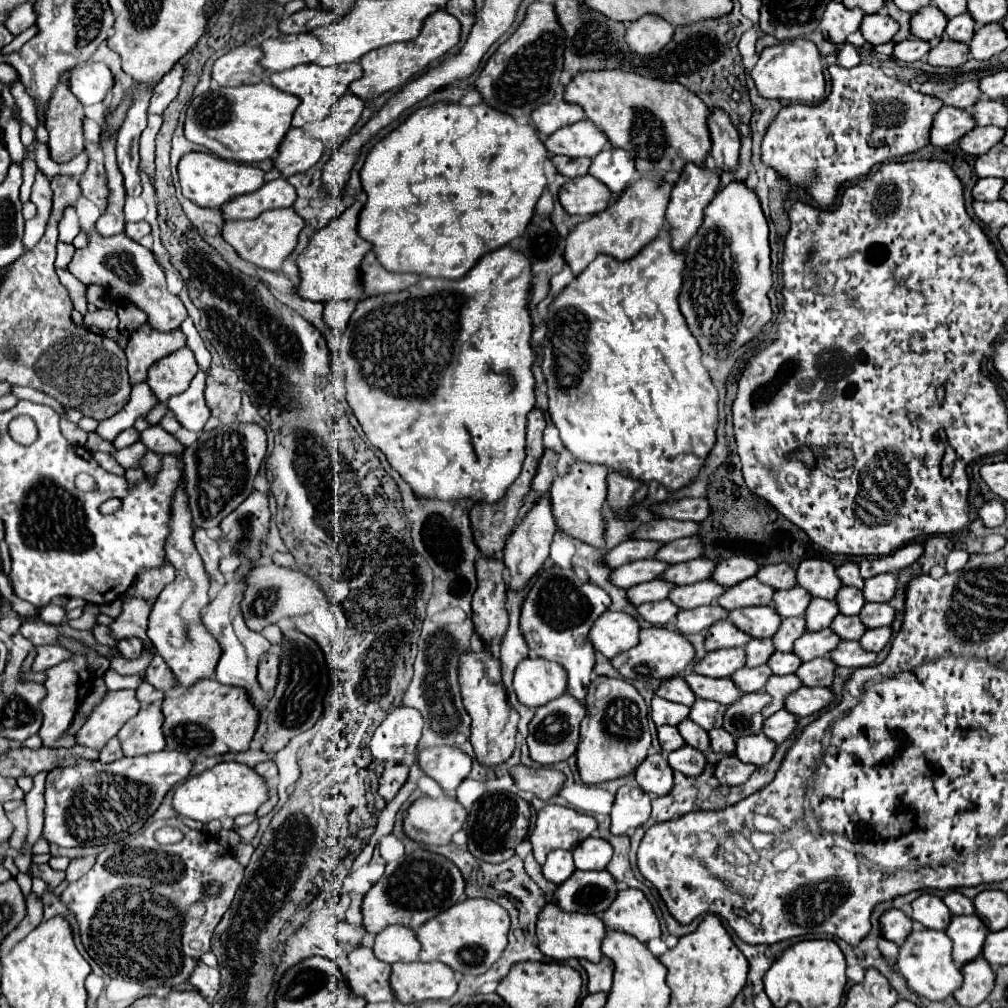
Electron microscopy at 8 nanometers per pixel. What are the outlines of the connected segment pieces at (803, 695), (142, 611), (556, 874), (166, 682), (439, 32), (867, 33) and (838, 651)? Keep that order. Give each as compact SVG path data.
M800 686L792 694L784 698L784 708L794 716L810 716L814 712L824 710L834 700L828 688L808 688Z
M124 598L122 602L122 614L108 626L110 636L114 640L122 640L124 636L138 636L149 644L150 640L146 634L150 604L142 598Z
M552 850L548 854L546 864L542 866L544 876L554 884L562 884L574 870L576 866L574 866L570 850Z
M156 654L150 662L150 666L146 668L146 680L156 686L158 690L170 690L174 688L174 678L172 678L172 672L168 670L168 666L164 664L164 660Z
M436 10L424 20L424 26L420 34L412 42L396 42L378 50L370 50L370 54L364 54L360 58L360 64L364 68L364 76L360 80L354 80L350 84L350 90L362 98L362 100L372 100L388 90L404 86L412 76L424 72L434 60L438 60L442 54L446 54L456 42L460 40L460 22L450 16L446 10Z
M866 14L862 20L862 34L870 44L886 44L898 32L898 22L892 16L884 14Z
M840 640L834 652L830 652L830 660L834 660L836 666L850 666L850 668L860 668L860 666L870 666L876 660L874 652L862 650L858 642L852 640Z

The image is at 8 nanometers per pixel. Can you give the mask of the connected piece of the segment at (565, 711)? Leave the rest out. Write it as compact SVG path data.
M562 694L560 698L548 702L546 706L540 706L530 722L530 734L528 734L528 750L530 758L542 766L550 766L562 760L568 760L578 746L578 732L580 732L580 722L586 716L584 706L572 698L570 694Z

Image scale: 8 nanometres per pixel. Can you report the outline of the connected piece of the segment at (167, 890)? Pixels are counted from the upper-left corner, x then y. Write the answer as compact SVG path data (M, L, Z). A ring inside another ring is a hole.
M180 818L156 820L156 822L152 822L146 830L142 830L140 834L136 834L134 838L128 838L128 840L124 840L124 842L116 842L116 844L108 844L106 850L100 852L94 868L92 868L88 874L84 874L80 880L68 884L68 888L64 890L64 894L60 896L60 900L76 914L76 920L78 920L78 924L80 924L82 944L84 944L86 952L90 954L90 958L92 958L104 972L108 972L108 976L132 978L132 980L138 980L138 982L140 982L142 986L146 986L146 988L170 986L170 984L172 984L172 988L174 988L174 986L178 986L178 984L182 984L182 982L188 980L188 976L192 974L194 966L198 964L202 952L208 952L208 950L210 950L212 932L214 932L216 924L220 922L220 918L224 916L224 912L230 908L230 902L234 900L234 894L236 894L236 890L238 890L238 886L240 886L240 882L242 882L242 878L244 878L244 868L242 868L230 854L224 854L224 852L228 852L228 850L226 850L224 846L220 846L220 842L218 842L216 838L208 838L208 836L210 836L210 834L206 834L204 830L192 830L192 828L184 826ZM176 822L178 822L178 828L184 832L184 838L182 838L178 844L170 844L170 846L158 844L158 842L154 840L154 832L156 832L158 828L162 828L162 826L176 826ZM212 880L222 882L222 892L220 892L218 898L206 898L206 896L204 896L204 884L206 884L206 882L212 882Z

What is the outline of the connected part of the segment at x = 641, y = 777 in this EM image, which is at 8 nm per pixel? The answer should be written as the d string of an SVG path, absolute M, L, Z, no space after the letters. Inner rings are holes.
M650 754L636 770L636 782L638 786L648 792L648 794L656 794L656 796L666 796L672 786L672 768L668 764L668 760L662 754Z

